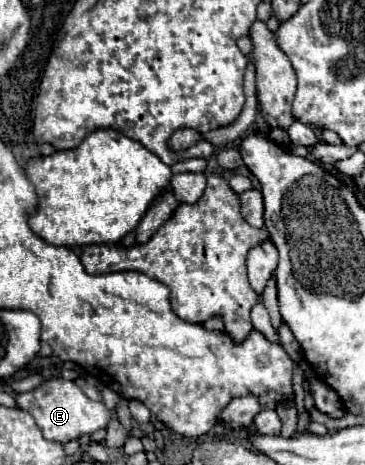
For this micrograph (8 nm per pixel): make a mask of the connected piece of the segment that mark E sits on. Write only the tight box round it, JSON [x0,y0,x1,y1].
[17,378,109,444]

